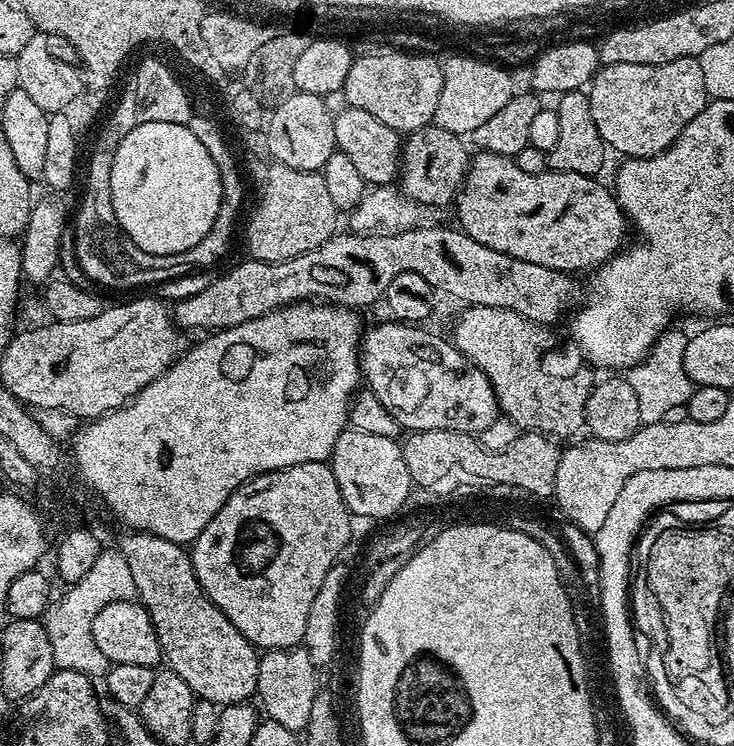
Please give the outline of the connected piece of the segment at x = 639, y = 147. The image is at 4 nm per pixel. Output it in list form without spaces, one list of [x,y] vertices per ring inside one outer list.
[[[694,56],[686,58],[674,58],[674,62],[662,62],[661,64],[635,64],[634,62],[626,62],[625,64],[605,64],[597,71],[596,75],[590,81],[590,87],[587,89],[588,101],[590,102],[590,114],[594,114],[594,126],[598,126],[598,134],[602,134],[605,145],[609,149],[612,148],[616,152],[621,152],[624,158],[646,158],[647,156],[657,156],[662,154],[671,146],[673,141],[678,138],[678,134],[682,134],[682,130],[694,118],[698,118],[698,114],[702,114],[704,107],[708,105],[710,99],[706,90],[706,78],[702,78],[702,66],[699,59]]]

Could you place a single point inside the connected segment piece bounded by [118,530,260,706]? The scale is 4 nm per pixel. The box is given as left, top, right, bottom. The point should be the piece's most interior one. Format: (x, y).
(197, 641)

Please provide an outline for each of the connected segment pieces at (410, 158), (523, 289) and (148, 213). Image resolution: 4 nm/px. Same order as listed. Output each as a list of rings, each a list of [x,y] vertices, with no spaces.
[[[435,126],[407,133],[400,149],[399,191],[433,210],[439,210],[443,204],[451,205],[456,193],[460,191],[464,173],[468,171],[470,152],[464,149],[464,144],[465,141],[450,134],[450,130]]]
[[[425,226],[423,228],[411,228],[410,230],[402,230],[401,232],[389,232],[387,234],[361,234],[351,230],[341,231],[339,234],[334,234],[326,242],[322,242],[322,246],[318,246],[314,250],[310,250],[306,254],[302,254],[298,258],[290,258],[286,262],[262,262],[261,260],[254,260],[251,258],[244,258],[241,264],[233,266],[229,272],[221,274],[217,280],[209,282],[205,288],[200,288],[197,292],[189,294],[185,300],[180,300],[175,305],[171,305],[170,311],[172,319],[176,321],[181,329],[187,328],[201,328],[201,333],[208,334],[213,330],[222,328],[233,328],[239,324],[264,316],[271,312],[274,308],[283,308],[286,304],[299,304],[301,302],[327,302],[335,304],[342,308],[350,308],[353,310],[361,310],[367,304],[372,304],[381,299],[386,290],[386,286],[390,286],[390,282],[394,282],[394,278],[398,278],[398,274],[403,272],[413,272],[414,274],[422,274],[422,278],[426,278],[426,282],[430,282],[430,286],[437,293],[445,292],[448,296],[453,296],[456,300],[461,300],[461,305],[464,306],[490,306],[491,308],[501,308],[502,310],[514,310],[518,314],[522,314],[528,320],[533,320],[535,324],[541,326],[552,326],[552,323],[560,316],[560,311],[568,304],[568,299],[576,292],[576,284],[571,275],[566,272],[559,272],[558,270],[550,270],[550,266],[538,266],[538,262],[522,262],[522,258],[510,258],[510,254],[502,254],[502,250],[490,250],[490,246],[482,246],[482,242],[474,242],[474,238],[470,238],[465,232],[461,232],[459,227],[452,226],[452,228],[432,228],[433,226]]]
[[[161,120],[140,124],[122,138],[110,170],[110,194],[123,235],[135,242],[141,253],[149,252],[152,258],[173,256],[198,246],[198,242],[206,238],[210,226],[214,226],[223,198],[218,166],[210,158],[210,150],[202,146],[189,125]]]

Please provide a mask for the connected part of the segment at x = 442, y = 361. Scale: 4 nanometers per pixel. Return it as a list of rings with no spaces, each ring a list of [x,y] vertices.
[[[387,322],[377,328],[367,329],[362,340],[360,371],[367,391],[373,392],[386,406],[386,410],[399,422],[401,429],[409,433],[426,430],[458,430],[481,434],[496,419],[501,419],[500,403],[494,394],[494,386],[478,366],[474,366],[456,349],[451,339],[435,336],[424,326],[403,322]]]

